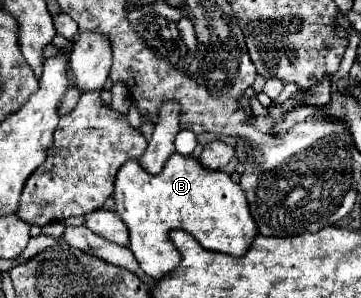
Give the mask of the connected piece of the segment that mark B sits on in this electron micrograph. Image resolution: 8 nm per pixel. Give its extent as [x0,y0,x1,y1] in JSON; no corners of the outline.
[113,153,257,279]

